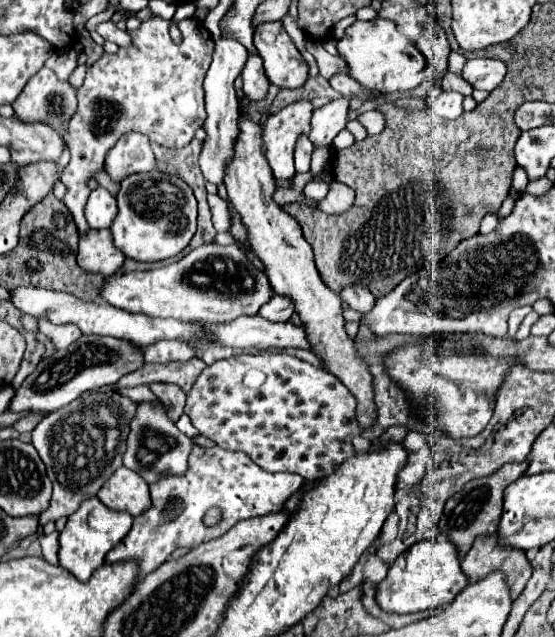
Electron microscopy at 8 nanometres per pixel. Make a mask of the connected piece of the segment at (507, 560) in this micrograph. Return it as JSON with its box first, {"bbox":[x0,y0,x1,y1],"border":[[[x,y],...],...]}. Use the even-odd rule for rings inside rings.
{"bbox":[462,533,532,599],"border":[[[498,533],[478,535],[468,555],[462,559],[462,571],[468,575],[470,583],[486,577],[492,571],[504,571],[508,577],[512,599],[522,593],[526,581],[532,575],[532,567],[522,549],[500,545]]]}

